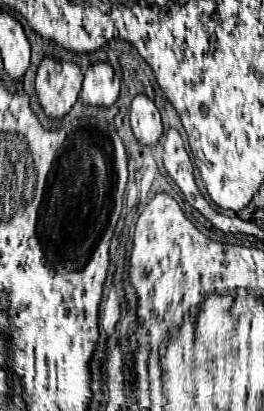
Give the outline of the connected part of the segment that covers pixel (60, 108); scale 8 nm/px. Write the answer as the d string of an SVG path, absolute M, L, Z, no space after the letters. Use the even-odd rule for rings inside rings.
M44 57L36 71L36 93L50 119L64 117L82 89L82 71L76 63Z

